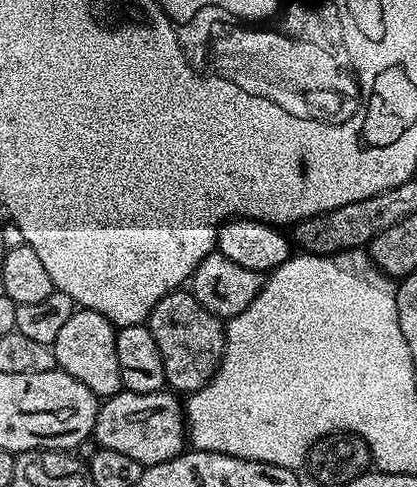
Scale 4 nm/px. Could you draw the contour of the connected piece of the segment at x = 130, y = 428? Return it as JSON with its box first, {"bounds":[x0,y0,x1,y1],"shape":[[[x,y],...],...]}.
{"bounds":[92,388,188,468],"shape":[[[123,388],[99,405],[92,438],[93,441],[98,441],[97,445],[101,449],[121,452],[123,456],[129,456],[132,460],[140,460],[140,464],[144,468],[164,464],[168,460],[172,460],[177,454],[183,453],[188,442],[183,403],[177,393],[166,388],[156,392],[132,392]]]}

